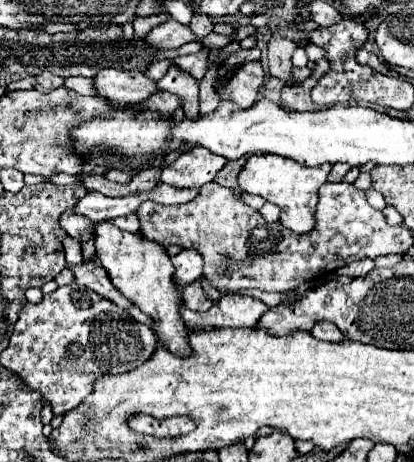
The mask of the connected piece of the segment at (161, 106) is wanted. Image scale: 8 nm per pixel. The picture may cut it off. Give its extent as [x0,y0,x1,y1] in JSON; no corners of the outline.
[141,91,183,115]

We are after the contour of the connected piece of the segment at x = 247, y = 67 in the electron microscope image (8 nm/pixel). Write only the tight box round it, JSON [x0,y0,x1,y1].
[215,61,265,107]

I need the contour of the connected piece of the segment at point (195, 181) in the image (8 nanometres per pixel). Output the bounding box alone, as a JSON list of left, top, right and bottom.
[161,147,227,189]

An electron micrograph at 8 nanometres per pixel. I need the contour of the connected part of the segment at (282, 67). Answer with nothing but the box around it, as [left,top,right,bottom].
[267,35,295,85]

